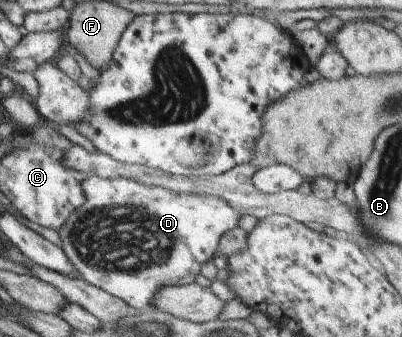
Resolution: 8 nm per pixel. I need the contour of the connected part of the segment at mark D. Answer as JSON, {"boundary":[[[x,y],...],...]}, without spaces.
{"boundary":[[[86,174],[83,180],[81,180],[81,192],[83,192],[83,196],[85,197],[83,206],[81,206],[80,209],[77,208],[77,210],[73,210],[73,212],[65,218],[63,226],[56,231],[61,240],[61,246],[59,248],[72,263],[84,282],[107,292],[110,296],[119,298],[126,306],[129,306],[137,312],[151,308],[152,296],[161,288],[194,283],[195,278],[200,274],[201,265],[219,255],[217,244],[221,235],[225,234],[227,230],[235,228],[240,217],[237,210],[233,210],[231,206],[227,206],[227,202],[223,202],[223,200],[219,200],[219,198],[215,198],[214,196],[169,192],[166,186],[154,184],[146,186],[145,184],[135,182],[135,180],[127,180],[126,178],[99,178],[97,175]]]}

